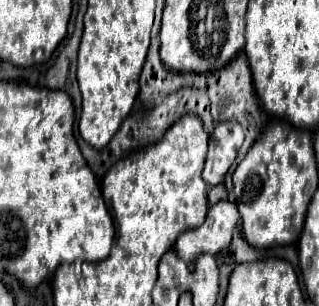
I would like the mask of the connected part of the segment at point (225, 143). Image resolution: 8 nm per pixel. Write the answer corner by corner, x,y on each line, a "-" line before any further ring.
223,121
215,127
215,131
209,137
209,151
207,151
207,159
205,159
205,167
203,167
203,179
209,185
219,185
225,177
225,173
229,171
229,167
233,165
235,157
237,157
237,149
243,143
243,129
237,121

